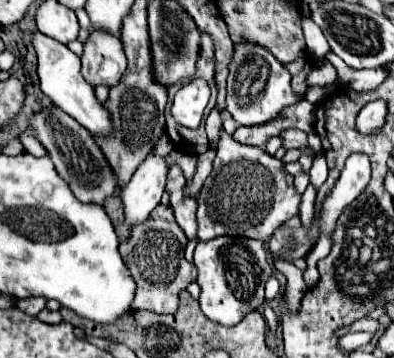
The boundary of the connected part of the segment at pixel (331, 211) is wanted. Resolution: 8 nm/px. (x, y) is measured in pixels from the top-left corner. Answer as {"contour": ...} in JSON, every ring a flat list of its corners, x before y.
{"contour":[[351,153,345,161,345,167,339,175,339,179,335,181,333,189,329,195,325,195,325,199,321,201,321,211,319,211,319,217,317,217,317,225,319,225,319,239,317,239,317,245,313,247,313,251,307,255,307,271,303,273,305,277,305,283,307,287,315,287,319,283,319,273,317,273,317,267,315,263,319,261,319,253,329,253,331,251,331,235,337,227,337,221,339,217,343,215,343,211,361,195,361,191,365,191,365,187,369,185,369,179,371,179,371,165,369,165,369,157,363,155,363,153]]}

